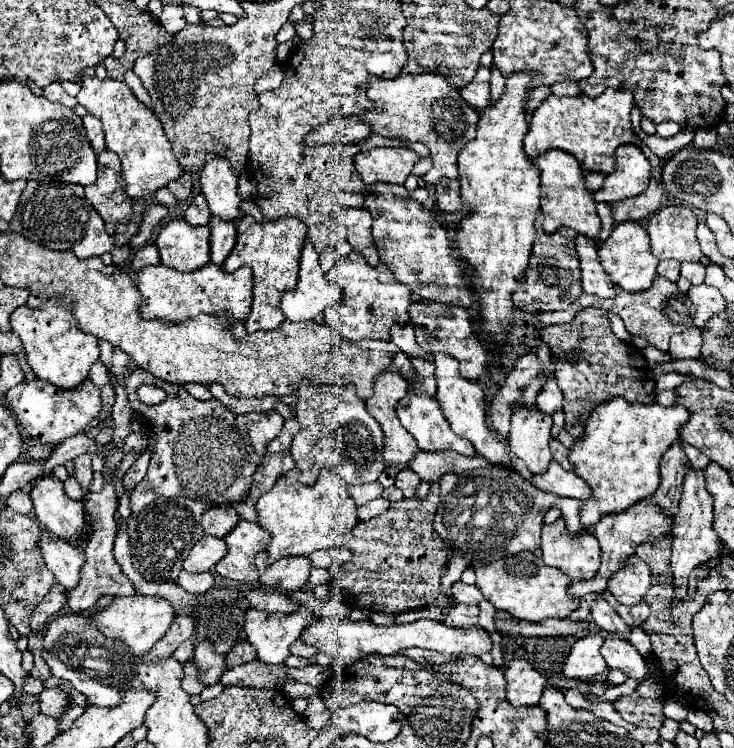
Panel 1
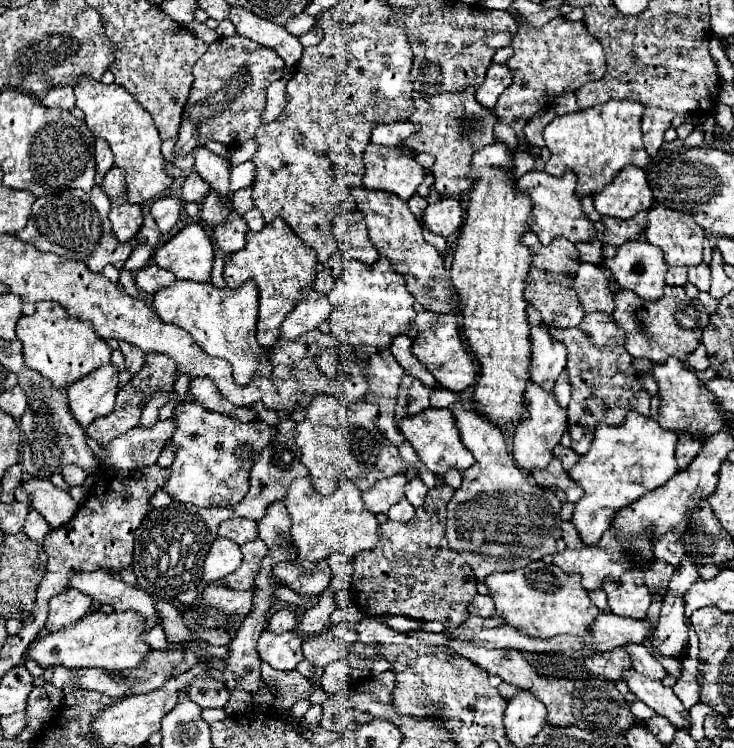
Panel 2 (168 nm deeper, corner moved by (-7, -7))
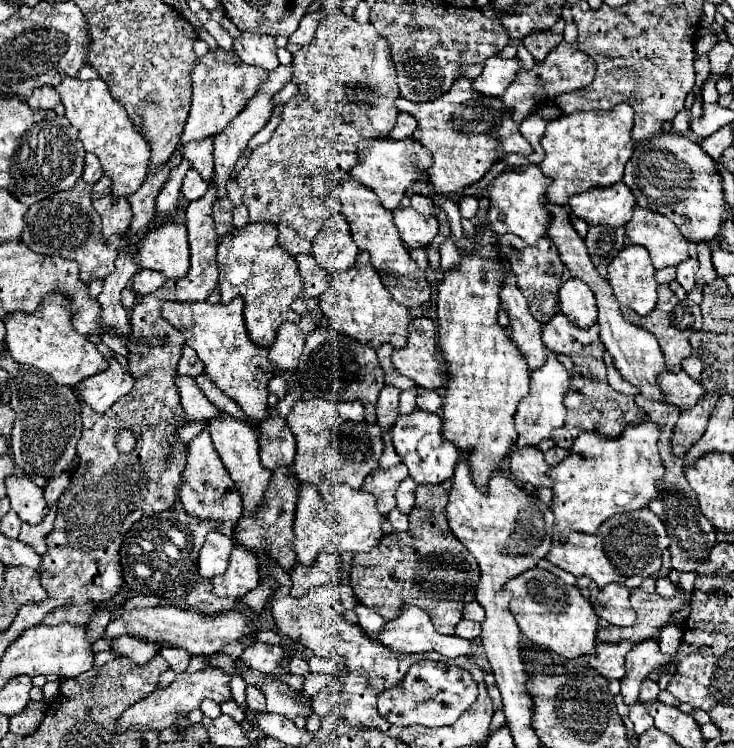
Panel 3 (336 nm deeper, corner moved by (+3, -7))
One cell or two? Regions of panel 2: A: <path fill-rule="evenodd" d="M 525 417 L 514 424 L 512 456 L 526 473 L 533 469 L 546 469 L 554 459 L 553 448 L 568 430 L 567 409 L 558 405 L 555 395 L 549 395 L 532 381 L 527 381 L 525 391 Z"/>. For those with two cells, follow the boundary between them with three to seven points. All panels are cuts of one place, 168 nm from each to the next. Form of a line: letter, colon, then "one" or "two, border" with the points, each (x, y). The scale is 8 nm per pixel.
A: one

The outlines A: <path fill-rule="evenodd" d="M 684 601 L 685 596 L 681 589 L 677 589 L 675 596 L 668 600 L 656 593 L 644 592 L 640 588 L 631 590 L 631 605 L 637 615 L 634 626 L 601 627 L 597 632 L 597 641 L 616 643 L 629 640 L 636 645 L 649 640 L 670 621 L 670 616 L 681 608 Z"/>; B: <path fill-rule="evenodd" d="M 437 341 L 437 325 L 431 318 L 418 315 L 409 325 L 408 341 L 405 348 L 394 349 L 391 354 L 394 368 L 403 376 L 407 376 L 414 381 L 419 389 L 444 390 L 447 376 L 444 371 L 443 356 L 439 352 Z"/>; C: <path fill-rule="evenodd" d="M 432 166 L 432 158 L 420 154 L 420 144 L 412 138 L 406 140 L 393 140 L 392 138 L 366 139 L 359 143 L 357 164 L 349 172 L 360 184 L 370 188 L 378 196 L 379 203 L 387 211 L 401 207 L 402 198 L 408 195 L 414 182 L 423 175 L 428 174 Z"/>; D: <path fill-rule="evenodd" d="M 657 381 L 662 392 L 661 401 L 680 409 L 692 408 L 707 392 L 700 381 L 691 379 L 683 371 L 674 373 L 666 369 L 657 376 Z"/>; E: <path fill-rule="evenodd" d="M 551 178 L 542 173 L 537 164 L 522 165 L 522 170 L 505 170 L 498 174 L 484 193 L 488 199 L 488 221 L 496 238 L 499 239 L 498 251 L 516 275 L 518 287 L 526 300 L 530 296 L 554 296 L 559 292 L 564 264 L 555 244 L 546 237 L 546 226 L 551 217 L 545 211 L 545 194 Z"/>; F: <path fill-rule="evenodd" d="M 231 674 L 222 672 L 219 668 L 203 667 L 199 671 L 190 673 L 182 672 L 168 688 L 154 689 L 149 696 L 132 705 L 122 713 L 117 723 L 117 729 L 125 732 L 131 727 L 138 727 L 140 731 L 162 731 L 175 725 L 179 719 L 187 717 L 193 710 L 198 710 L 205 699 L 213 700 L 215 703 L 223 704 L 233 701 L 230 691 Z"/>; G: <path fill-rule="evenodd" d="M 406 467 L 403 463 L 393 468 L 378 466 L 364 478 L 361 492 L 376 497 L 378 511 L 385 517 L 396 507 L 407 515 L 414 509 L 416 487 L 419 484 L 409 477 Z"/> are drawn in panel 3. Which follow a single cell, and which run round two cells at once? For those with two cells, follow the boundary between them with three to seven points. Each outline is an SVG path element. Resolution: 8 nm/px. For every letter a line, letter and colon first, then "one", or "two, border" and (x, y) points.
A: one
B: one
C: one
D: one
E: two, border (545, 236), (540, 237), (531, 245), (514, 233), (504, 233), (498, 238)
F: one
G: two, border (408, 477), (396, 488), (394, 496), (397, 506)

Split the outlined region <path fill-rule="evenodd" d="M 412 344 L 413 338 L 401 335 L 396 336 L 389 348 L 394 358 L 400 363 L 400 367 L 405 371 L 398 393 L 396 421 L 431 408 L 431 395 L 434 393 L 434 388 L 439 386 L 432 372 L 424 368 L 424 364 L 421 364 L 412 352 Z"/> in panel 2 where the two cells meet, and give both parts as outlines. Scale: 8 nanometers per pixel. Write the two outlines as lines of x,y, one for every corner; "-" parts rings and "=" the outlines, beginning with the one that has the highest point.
406,335
396,336
389,349
397,362
400,363
400,367
404,368
405,373
415,376
426,386
436,388
439,386
438,381
432,372
428,371
428,368
424,368
424,364
421,364
418,357
412,352
412,344
413,338
=
405,373
398,393
398,405
395,410
396,421
431,408
433,393
434,388
424,385
415,376

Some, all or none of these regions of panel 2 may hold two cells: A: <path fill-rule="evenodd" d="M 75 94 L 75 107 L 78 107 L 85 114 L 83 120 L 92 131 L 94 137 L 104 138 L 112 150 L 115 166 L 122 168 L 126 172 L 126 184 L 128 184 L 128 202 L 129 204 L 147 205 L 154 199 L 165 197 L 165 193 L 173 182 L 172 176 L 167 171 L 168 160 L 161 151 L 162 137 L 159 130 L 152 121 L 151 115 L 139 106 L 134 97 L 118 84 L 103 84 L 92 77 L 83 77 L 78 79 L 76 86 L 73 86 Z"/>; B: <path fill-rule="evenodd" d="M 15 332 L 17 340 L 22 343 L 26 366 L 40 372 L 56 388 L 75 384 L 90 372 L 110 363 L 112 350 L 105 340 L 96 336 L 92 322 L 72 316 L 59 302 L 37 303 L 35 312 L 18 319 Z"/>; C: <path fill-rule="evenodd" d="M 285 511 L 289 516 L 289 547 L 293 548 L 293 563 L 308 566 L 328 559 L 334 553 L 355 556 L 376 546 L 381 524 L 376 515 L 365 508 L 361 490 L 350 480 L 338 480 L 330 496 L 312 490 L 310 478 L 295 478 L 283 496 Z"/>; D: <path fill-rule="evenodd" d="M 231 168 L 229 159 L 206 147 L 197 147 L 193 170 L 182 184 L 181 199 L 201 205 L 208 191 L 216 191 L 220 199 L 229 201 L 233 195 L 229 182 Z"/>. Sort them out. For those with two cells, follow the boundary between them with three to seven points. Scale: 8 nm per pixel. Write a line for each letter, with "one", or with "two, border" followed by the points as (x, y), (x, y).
A: one
B: one
C: one
D: two, border (193, 170), (203, 180), (211, 190)

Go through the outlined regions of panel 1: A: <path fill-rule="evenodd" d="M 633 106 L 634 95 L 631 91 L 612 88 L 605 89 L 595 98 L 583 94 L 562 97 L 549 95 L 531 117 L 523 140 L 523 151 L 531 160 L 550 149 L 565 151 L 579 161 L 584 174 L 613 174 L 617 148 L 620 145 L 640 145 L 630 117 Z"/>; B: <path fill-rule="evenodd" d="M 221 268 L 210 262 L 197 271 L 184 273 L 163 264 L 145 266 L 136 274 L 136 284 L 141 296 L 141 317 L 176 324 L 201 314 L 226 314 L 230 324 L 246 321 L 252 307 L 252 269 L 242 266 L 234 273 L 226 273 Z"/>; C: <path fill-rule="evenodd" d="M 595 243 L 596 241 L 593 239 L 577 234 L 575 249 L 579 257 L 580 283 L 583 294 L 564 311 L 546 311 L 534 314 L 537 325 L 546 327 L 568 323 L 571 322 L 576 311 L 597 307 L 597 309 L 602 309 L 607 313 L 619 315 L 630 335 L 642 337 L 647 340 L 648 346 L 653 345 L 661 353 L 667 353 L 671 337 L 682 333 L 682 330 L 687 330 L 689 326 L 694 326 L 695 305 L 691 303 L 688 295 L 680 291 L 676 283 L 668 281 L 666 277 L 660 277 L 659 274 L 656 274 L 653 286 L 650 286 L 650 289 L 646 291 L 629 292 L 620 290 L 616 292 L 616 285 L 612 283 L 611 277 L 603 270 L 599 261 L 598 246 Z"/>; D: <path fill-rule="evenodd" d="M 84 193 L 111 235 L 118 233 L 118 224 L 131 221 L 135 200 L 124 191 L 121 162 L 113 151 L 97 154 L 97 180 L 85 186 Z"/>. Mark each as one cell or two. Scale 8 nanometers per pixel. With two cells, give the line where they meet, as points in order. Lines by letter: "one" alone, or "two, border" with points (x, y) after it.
A: one
B: one
C: two, border (616, 292), (613, 298), (601, 298), (588, 293), (583, 294)
D: one

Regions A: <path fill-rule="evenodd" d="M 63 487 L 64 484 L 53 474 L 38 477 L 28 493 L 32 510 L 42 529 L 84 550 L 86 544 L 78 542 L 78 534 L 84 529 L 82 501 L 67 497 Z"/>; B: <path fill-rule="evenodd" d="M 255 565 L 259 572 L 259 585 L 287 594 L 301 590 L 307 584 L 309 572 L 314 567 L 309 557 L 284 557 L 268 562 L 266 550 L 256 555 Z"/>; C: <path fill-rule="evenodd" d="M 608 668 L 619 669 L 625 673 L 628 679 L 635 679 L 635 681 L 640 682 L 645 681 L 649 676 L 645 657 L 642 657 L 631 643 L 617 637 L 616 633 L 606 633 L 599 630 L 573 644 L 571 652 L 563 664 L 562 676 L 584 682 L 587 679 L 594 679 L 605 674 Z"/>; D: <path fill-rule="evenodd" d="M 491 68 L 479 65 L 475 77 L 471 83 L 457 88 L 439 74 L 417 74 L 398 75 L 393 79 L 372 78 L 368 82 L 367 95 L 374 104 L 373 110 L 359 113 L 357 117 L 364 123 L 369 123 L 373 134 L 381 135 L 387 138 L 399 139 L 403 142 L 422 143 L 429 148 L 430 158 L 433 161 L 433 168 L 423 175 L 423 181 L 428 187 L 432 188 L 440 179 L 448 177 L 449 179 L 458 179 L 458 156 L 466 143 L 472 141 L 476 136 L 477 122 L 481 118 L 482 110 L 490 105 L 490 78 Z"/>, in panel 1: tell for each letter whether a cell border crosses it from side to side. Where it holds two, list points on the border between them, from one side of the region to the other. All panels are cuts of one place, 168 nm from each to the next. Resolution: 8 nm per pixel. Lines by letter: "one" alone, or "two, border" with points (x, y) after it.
A: one
B: one
C: two, border (607, 633), (599, 650), (608, 667)
D: two, border (459, 88), (459, 95), (473, 108), (480, 111)

